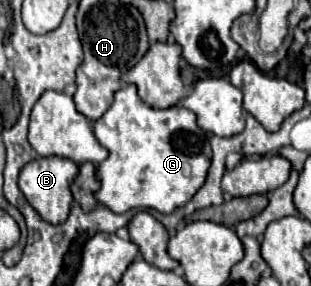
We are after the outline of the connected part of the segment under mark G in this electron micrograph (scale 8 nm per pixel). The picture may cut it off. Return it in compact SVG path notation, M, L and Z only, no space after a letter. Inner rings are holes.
M124 84L110 104L110 108L92 122L92 130L96 140L110 152L106 160L102 160L96 168L96 178L100 180L100 188L96 190L96 200L110 208L112 212L128 212L132 208L154 208L162 214L170 214L176 208L184 206L204 184L208 168L210 168L210 146L206 134L196 124L196 114L180 104L160 110L148 106L136 92L134 84Z

